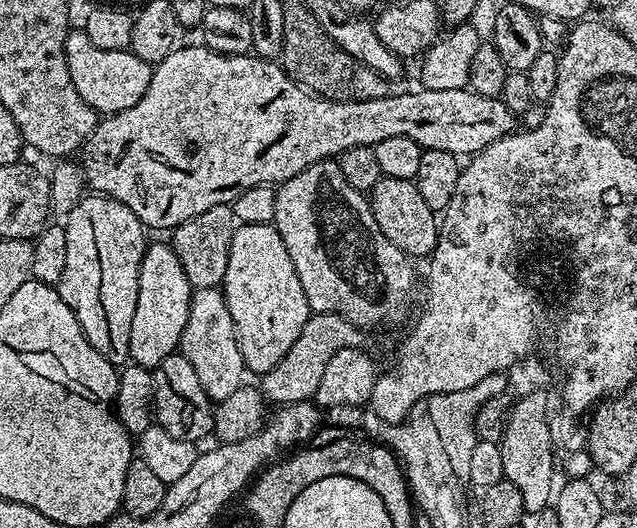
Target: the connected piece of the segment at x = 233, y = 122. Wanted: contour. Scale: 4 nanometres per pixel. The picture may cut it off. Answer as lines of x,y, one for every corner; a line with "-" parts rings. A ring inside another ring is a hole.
205,45
198,47
179,46
171,55
164,57
152,73
152,81
148,81
148,89
132,109
124,109
115,115
107,115
96,125
93,133
87,137
85,143
80,148
80,166
82,169
82,178
85,186
91,192
107,195
109,199
120,201
136,213
136,217
142,222
142,226
147,229
159,227
160,230
169,232
171,229
179,227
184,221
192,221
192,217
200,217
200,213
208,213
221,203
230,205
244,189
252,189
256,185
281,185
285,179
296,177
308,165
319,163
322,159
334,159
342,155
348,149
353,147
373,147
380,141
385,141
388,137
412,137
425,150
444,149
444,153
452,153
459,157
473,157
478,152
490,144
492,141
502,139
505,135
513,135
516,131
516,115
508,109
508,105
502,102
501,98
493,99
484,97
480,93
471,91
467,88
460,89
417,89
418,91
406,91
403,95
391,93
380,97
376,101
364,101
363,99
351,98
349,101
339,101
336,99
321,99
319,95
312,95
298,83
294,83
286,76
285,71
277,62
269,59
260,59
257,55
225,55
216,53

